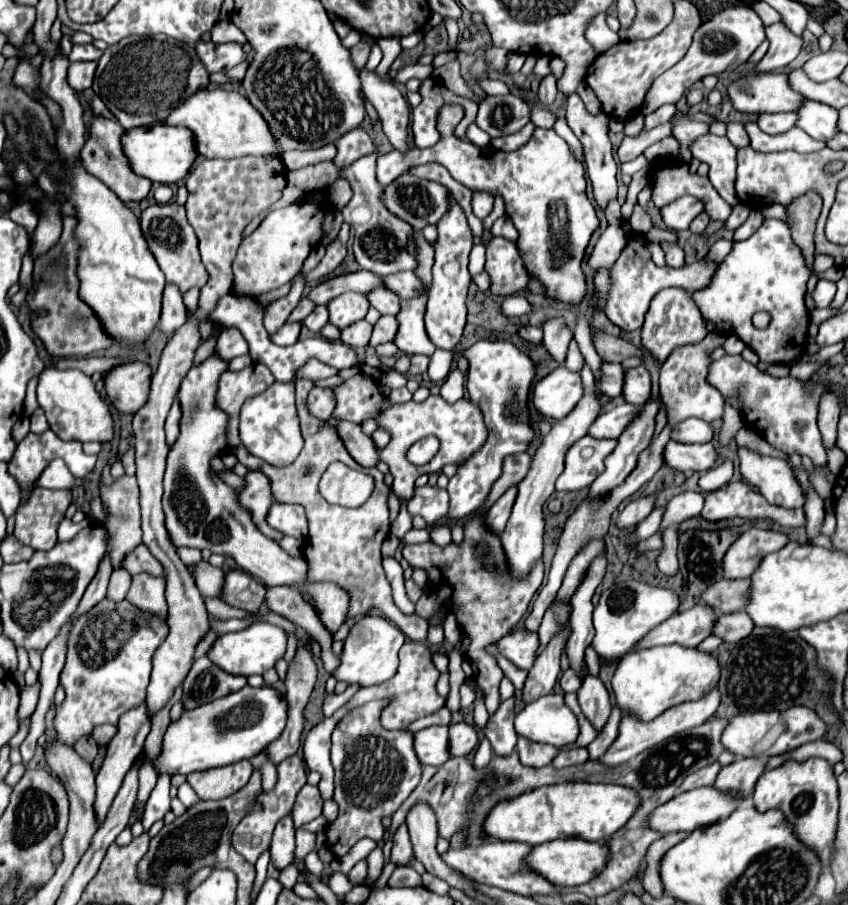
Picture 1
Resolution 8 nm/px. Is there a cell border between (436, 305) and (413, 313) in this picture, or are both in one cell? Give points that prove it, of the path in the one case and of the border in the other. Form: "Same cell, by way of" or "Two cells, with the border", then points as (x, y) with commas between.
Two cells, with the border (427, 294), (428, 300), (425, 310), (424, 325), (427, 331), (427, 336), (429, 336), (429, 340), (431, 340), (431, 342), (436, 346), (436, 349)

